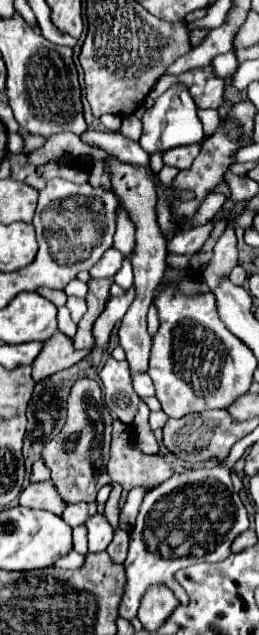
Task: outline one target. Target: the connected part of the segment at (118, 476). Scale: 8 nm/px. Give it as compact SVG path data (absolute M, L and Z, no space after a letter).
M114 421L108 475L114 483L122 485L122 495L118 503L120 509L134 487L152 489L154 485L160 485L162 481L166 481L166 477L172 475L172 467L160 455L142 455L130 449L128 447L130 437L132 437L132 427Z

